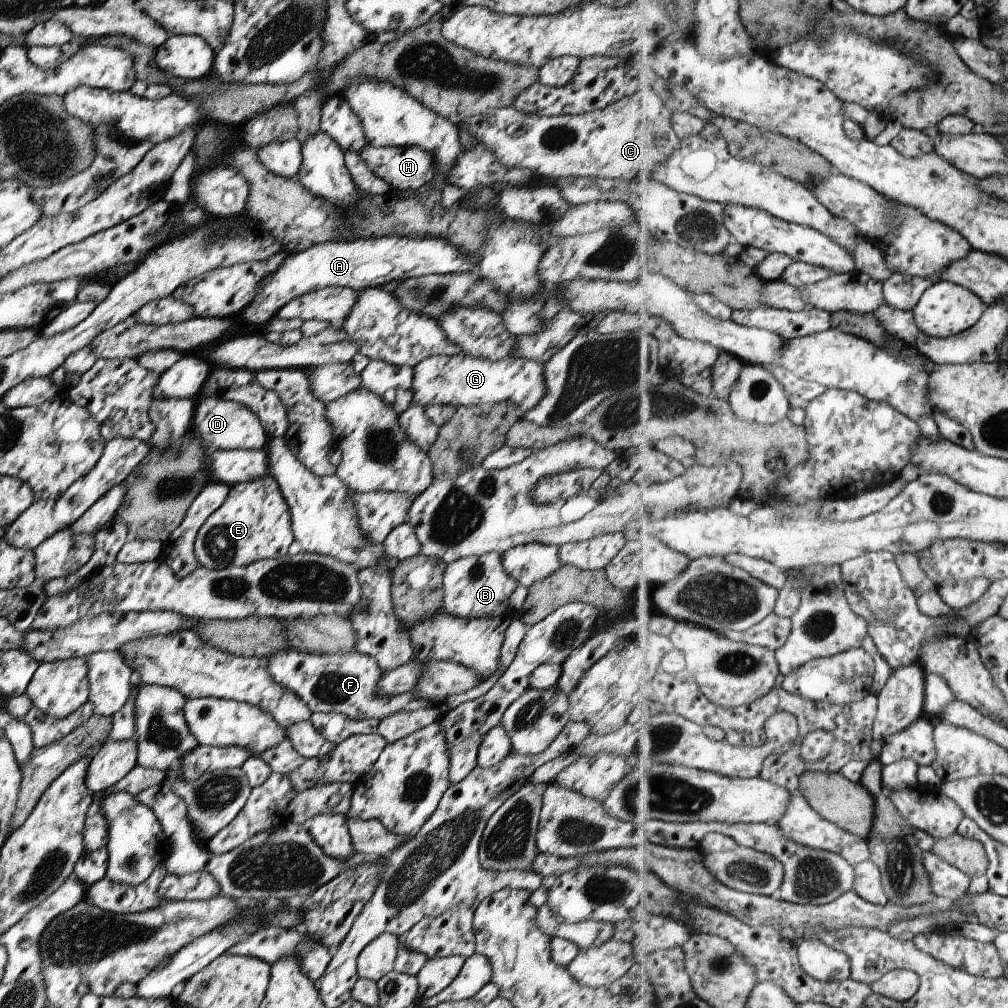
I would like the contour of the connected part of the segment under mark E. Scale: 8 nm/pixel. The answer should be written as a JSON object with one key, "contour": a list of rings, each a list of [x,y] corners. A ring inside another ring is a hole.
{"contour":[[[270,474],[229,486],[223,504],[199,527],[194,540],[198,566],[207,570],[242,567],[263,559],[283,556],[293,542],[288,506]]]}

